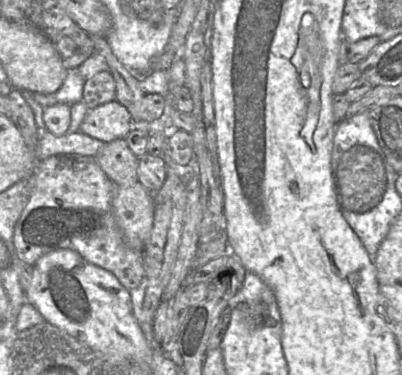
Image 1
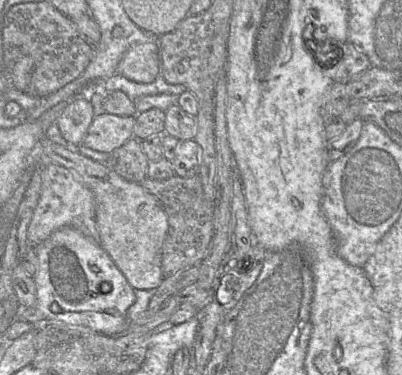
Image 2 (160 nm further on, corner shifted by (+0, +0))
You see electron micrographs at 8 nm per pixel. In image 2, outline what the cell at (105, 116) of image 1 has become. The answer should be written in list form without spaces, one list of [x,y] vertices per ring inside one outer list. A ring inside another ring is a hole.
[[[96,115],[81,145],[98,152],[112,153],[134,137],[134,126],[134,116]]]

